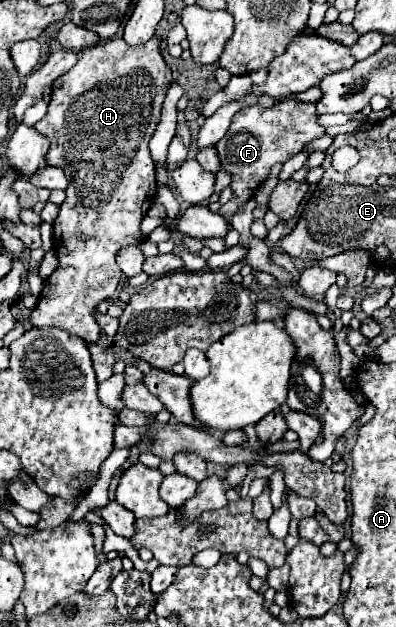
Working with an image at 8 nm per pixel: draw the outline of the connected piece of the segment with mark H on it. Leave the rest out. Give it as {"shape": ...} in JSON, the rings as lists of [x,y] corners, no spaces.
{"shape":[[[156,32],[150,42],[142,46],[128,46],[122,38],[112,38],[78,52],[76,66],[54,80],[48,114],[34,126],[36,132],[50,138],[46,164],[62,168],[68,178],[68,200],[62,202],[60,214],[54,222],[54,250],[60,264],[48,278],[48,284],[44,284],[38,306],[30,314],[30,322],[38,328],[62,328],[72,332],[72,336],[80,336],[88,344],[95,344],[102,331],[92,316],[92,310],[100,300],[116,294],[122,278],[122,270],[116,264],[116,254],[120,248],[140,244],[144,240],[138,224],[156,196],[154,162],[148,152],[148,142],[160,122],[162,102],[172,84],[172,70],[162,58],[160,40],[160,32]]]}

